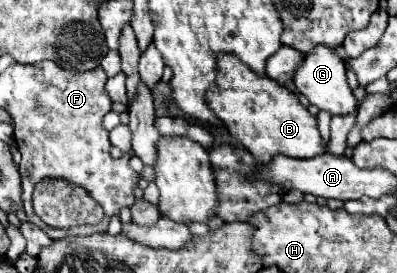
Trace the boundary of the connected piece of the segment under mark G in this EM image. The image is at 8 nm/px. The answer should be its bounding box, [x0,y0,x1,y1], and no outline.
[294,44,358,114]

